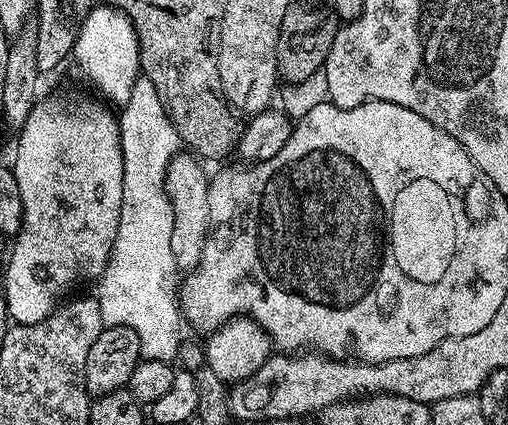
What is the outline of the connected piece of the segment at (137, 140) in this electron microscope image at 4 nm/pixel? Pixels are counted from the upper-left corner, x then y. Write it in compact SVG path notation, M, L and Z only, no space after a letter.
M140 75L133 83L129 99L121 106L119 118L119 138L123 156L123 202L121 203L121 223L117 227L117 239L102 277L98 278L97 296L101 307L104 326L120 325L137 331L141 343L140 358L161 359L174 362L179 356L179 347L184 344L184 322L177 300L174 275L177 275L170 240L173 230L173 209L166 197L166 169L176 154L180 152L181 142L173 123L168 119L163 104L157 99L157 87L149 79Z

